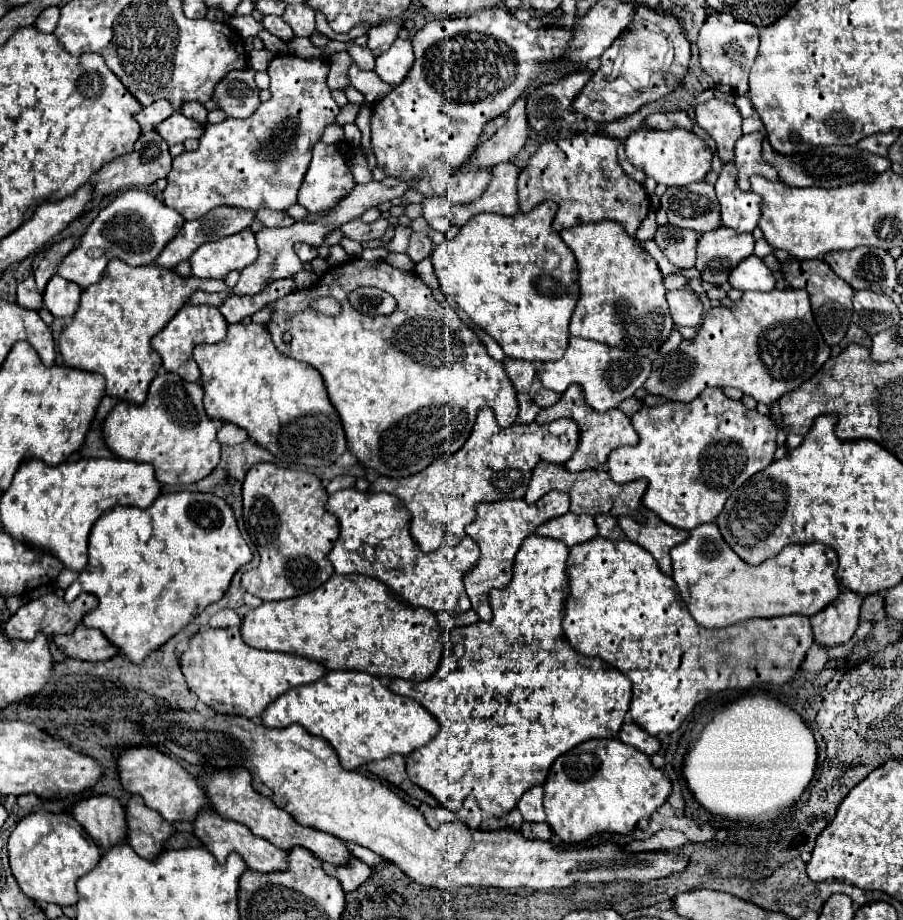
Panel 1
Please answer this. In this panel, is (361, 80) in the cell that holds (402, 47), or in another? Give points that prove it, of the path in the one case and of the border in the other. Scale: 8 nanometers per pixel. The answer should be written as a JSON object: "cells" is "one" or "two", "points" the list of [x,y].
{"cells":"two","points":[[374,71],[375,73],[377,73],[379,77],[381,77],[383,81],[385,81],[385,83],[389,83],[389,85],[394,86]]}

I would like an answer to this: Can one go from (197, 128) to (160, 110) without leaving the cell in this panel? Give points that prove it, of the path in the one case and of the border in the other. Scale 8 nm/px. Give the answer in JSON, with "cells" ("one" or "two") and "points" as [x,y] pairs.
{"cells":"two","points":[[155,129],[157,125],[171,117],[176,110]]}

